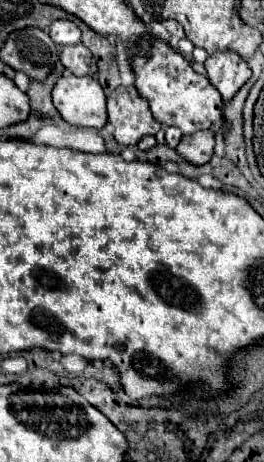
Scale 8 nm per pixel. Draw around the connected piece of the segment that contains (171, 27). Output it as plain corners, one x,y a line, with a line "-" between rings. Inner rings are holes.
165,20
163,26
167,28
169,36
171,36
171,42
177,42
181,38
185,38
185,32
183,32
183,26
179,26
175,20

